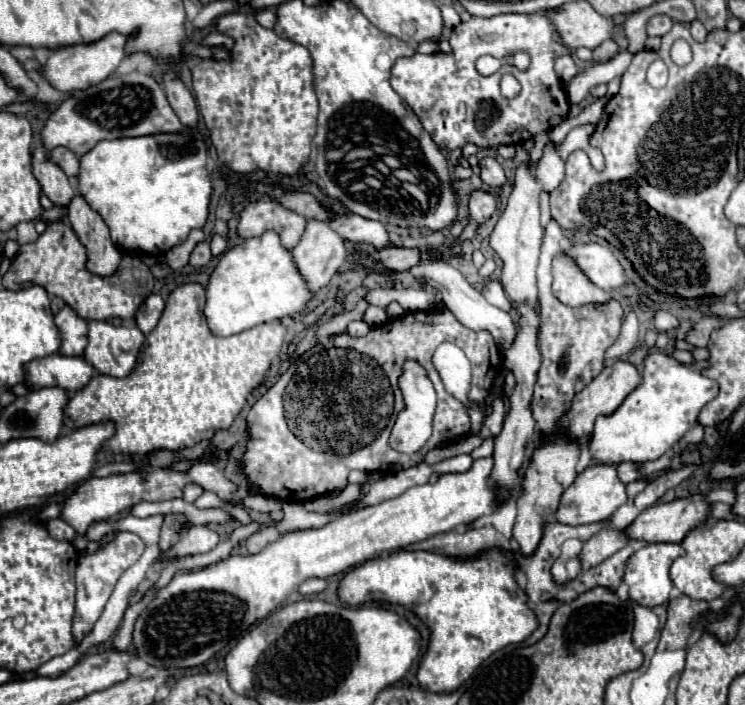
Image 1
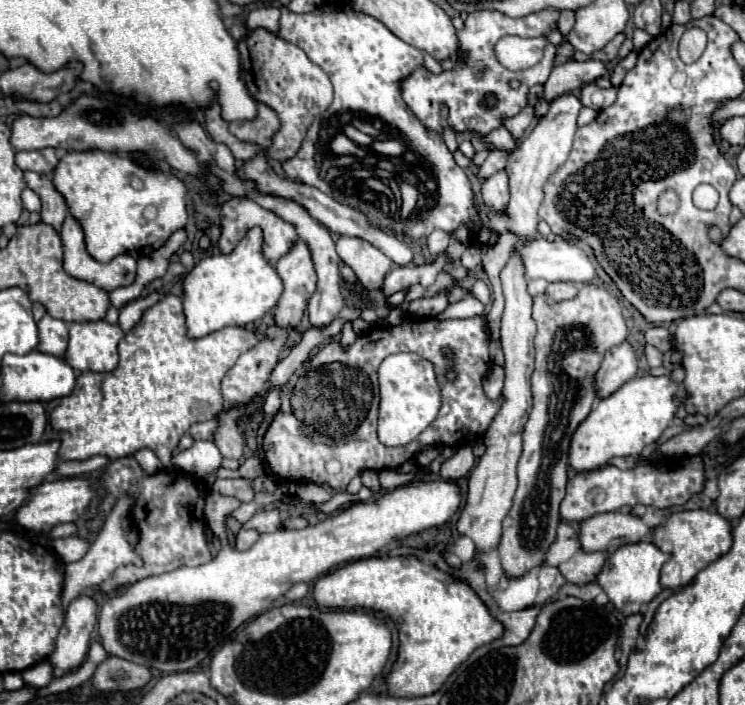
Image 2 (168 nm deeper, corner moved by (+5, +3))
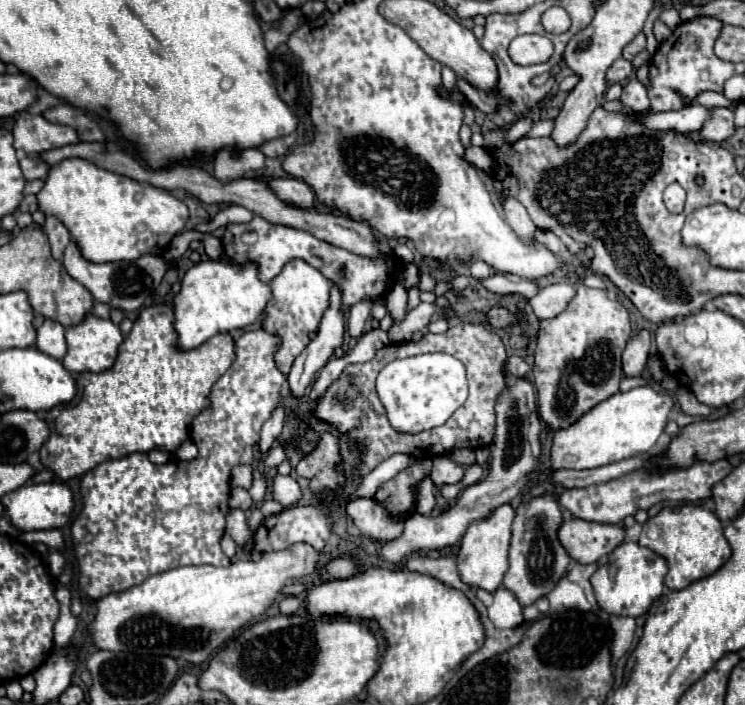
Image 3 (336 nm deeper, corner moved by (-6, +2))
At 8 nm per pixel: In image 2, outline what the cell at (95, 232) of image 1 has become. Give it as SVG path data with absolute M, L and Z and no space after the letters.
M70 215L66 217L62 229L60 229L60 239L62 239L62 251L64 251L64 257L62 257L62 265L64 265L64 271L74 277L74 279L80 279L80 281L86 281L86 283L92 283L104 291L114 291L118 287L128 287L134 283L136 279L136 259L132 255L118 255L114 257L110 263L100 263L96 259L92 259L86 251L86 245L84 245L84 231L80 229L78 221L72 219Z

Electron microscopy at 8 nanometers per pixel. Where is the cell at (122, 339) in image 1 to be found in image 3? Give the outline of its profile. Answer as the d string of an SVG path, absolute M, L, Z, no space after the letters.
M87 314L81 324L67 328L65 338L67 338L67 354L63 358L63 366L67 366L67 370L71 370L73 374L81 374L87 370L89 372L109 370L115 364L117 350L125 340L117 324L113 324L111 320L97 318L95 314Z

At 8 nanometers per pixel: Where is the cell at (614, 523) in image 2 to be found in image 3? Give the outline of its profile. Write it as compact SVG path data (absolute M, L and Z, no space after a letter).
M573 518L563 522L559 528L559 540L573 560L591 564L611 554L611 550L615 550L615 546L625 540L625 526L597 524Z

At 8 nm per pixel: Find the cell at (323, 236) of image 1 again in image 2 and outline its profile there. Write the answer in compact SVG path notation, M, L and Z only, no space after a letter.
M298 241L288 255L276 263L276 273L284 283L284 291L274 309L274 321L282 327L298 327L308 299L316 289L314 263L304 241Z

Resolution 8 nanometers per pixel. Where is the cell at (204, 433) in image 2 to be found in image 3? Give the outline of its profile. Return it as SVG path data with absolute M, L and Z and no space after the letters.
M245 332L237 338L237 358L233 366L215 382L211 392L211 408L201 412L191 426L191 436L199 448L199 456L191 462L171 460L163 466L149 462L147 454L131 454L127 458L109 460L89 470L81 480L85 500L83 512L71 526L75 556L79 562L79 588L85 598L99 600L113 592L123 592L147 580L153 574L173 570L187 564L229 566L219 540L225 532L225 514L229 510L229 476L235 464L251 464L253 446L259 440L263 422L271 416L281 396L285 376L275 366L275 350L281 338L269 332Z

